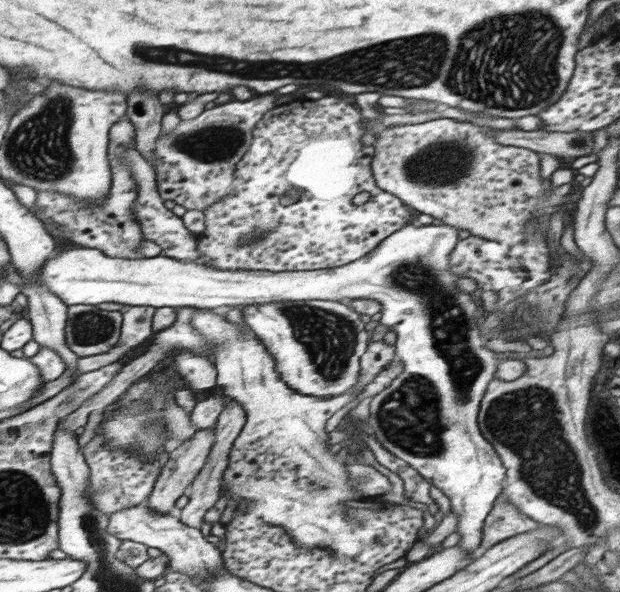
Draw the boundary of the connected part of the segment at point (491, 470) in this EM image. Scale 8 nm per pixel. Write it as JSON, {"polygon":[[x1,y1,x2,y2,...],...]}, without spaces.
{"polygon":[[406,224,402,228,397,229,396,232,391,233,387,236,385,240,377,245,369,253,369,255,362,256,359,260,351,261,350,264,343,265,339,268,325,269,319,271,311,272,278,272,272,273,261,270,251,270,251,269,241,269,237,271,231,270,221,270,218,267,210,267,209,265,202,265,202,263,197,263,196,261,192,263,183,263,183,261,159,255,158,257,147,257,141,259,122,259,121,257,110,257,102,249,97,249,95,247,79,247,63,250,58,253,58,255,52,255,48,261,40,269,41,279,31,279,40,280,45,283,45,287,55,293,57,297,61,299,67,305,99,305,99,303,121,303,126,308,130,306,149,306,149,307,195,307,195,308,209,308,209,309,220,309,224,310,229,307,244,306,251,304,268,304,269,302,286,302,286,301,311,301,311,300,337,300,339,302,343,299,363,299,369,298,373,299,379,304,381,304,381,311,378,312,375,323,385,325,390,331,395,333,395,343,393,345,394,354,399,357,399,360,403,363,402,372,394,378,389,386,385,387,378,394,375,394,369,406,369,419,368,425,373,429,373,437,378,441,383,447,393,454,395,457,402,459,423,476,425,479,431,479,432,484,440,489,449,499,450,511,453,511,457,515,457,529,455,533,459,533,459,542,455,545,459,549,463,549,465,553,471,553,479,547,481,543,481,526,483,519,487,515,488,511,491,511,493,507,493,501,495,497,502,491,503,483,505,482,506,469,503,466,501,458,498,456,497,451,493,448,490,442,482,436,481,429,478,427,477,415,481,408,481,400,483,395,486,393,487,384,494,379,493,374,495,374,495,368,497,368,497,362,499,359,495,358,494,351,491,351,485,347,481,347,481,339,479,339,479,331,477,331,477,323,473,321,473,311,476,311,477,303,472,301,471,297,461,291,457,287,457,275,450,273,450,253,454,251,453,247,457,242,457,228,453,226,448,226,447,224,439,225,420,225,418,227,412,224]]}

